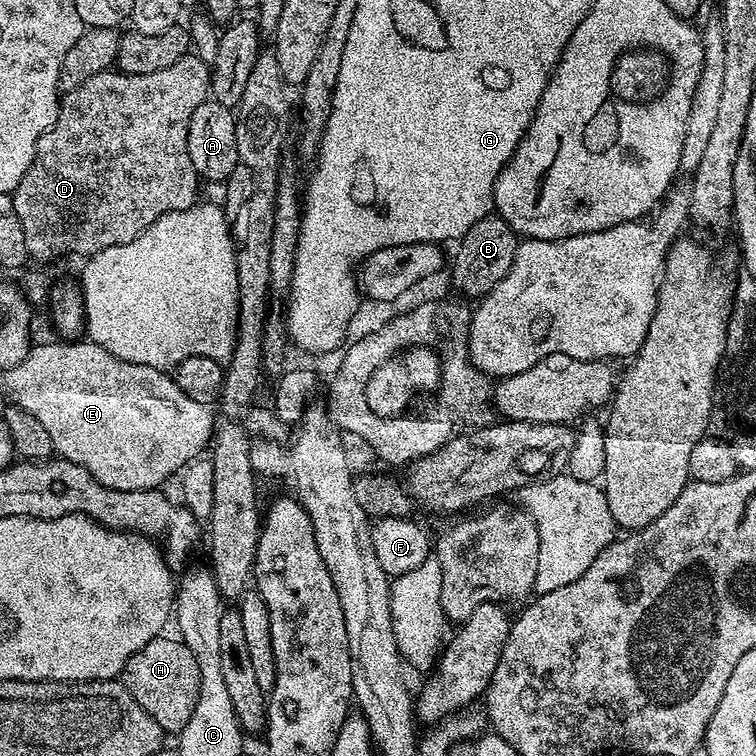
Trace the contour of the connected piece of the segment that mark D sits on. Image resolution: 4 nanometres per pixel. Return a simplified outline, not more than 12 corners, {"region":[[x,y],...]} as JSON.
{"region":[[195,54],[63,93],[11,196],[35,260],[197,203]]}

